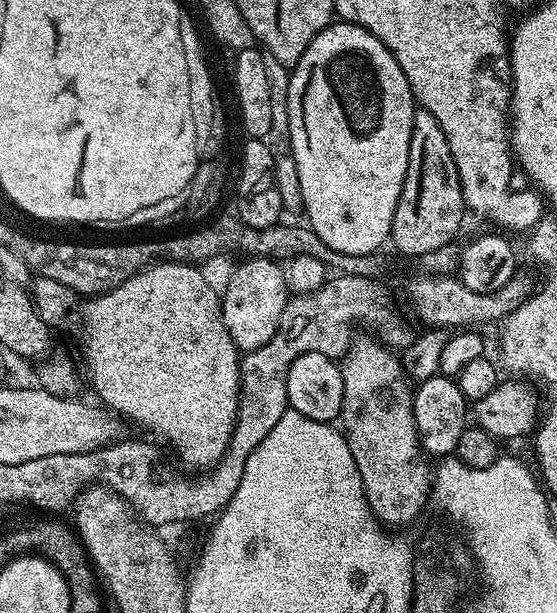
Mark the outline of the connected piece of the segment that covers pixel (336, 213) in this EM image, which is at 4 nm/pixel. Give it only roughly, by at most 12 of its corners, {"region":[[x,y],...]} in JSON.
{"region":[[327,25],[293,66],[309,228],[391,240],[414,92],[380,39]]}

